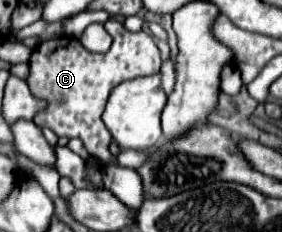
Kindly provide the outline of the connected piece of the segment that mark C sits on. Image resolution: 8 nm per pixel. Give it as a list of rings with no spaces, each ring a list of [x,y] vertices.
[[[116,19],[106,21],[106,31],[112,35],[112,47],[108,53],[90,53],[76,39],[62,37],[40,43],[30,57],[30,75],[26,79],[30,91],[50,105],[42,111],[34,123],[38,127],[52,129],[58,137],[78,137],[86,151],[100,159],[104,165],[116,165],[114,155],[110,155],[108,145],[112,141],[110,131],[102,123],[102,111],[110,91],[122,81],[156,75],[160,71],[160,49],[156,47],[152,35],[140,31],[130,33]]]

